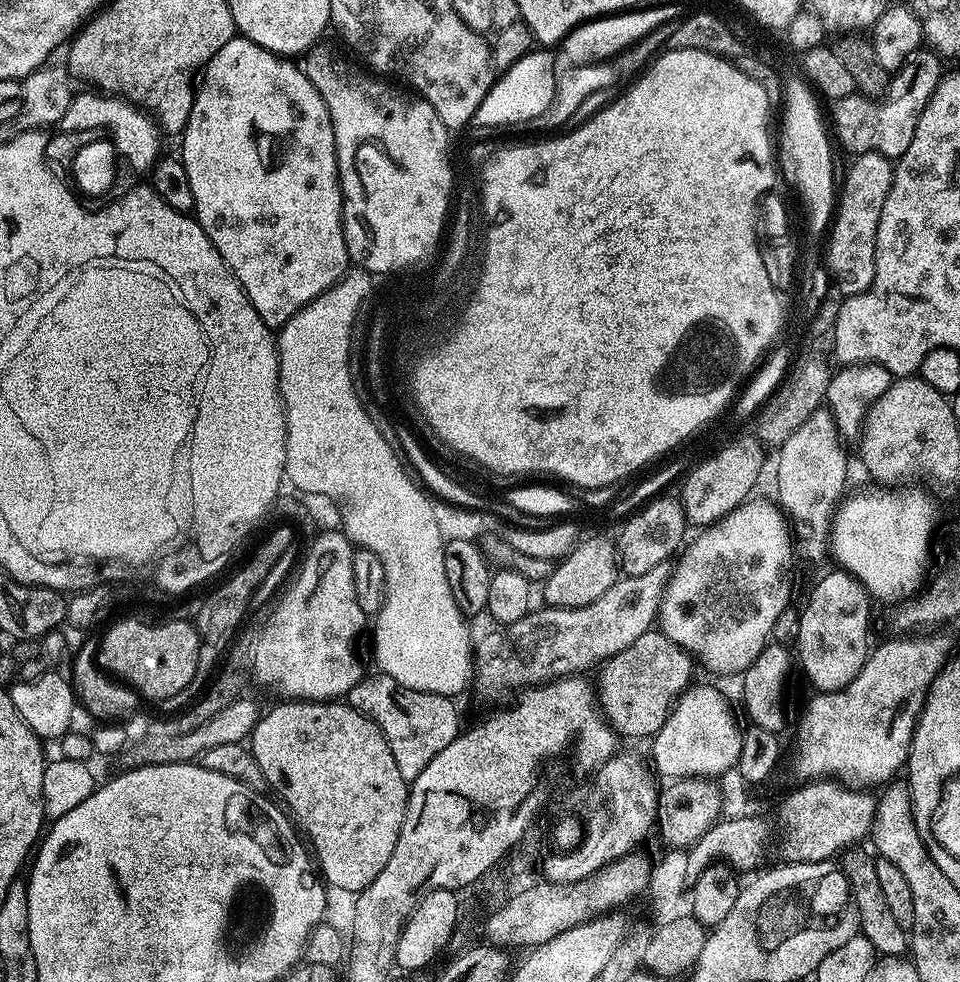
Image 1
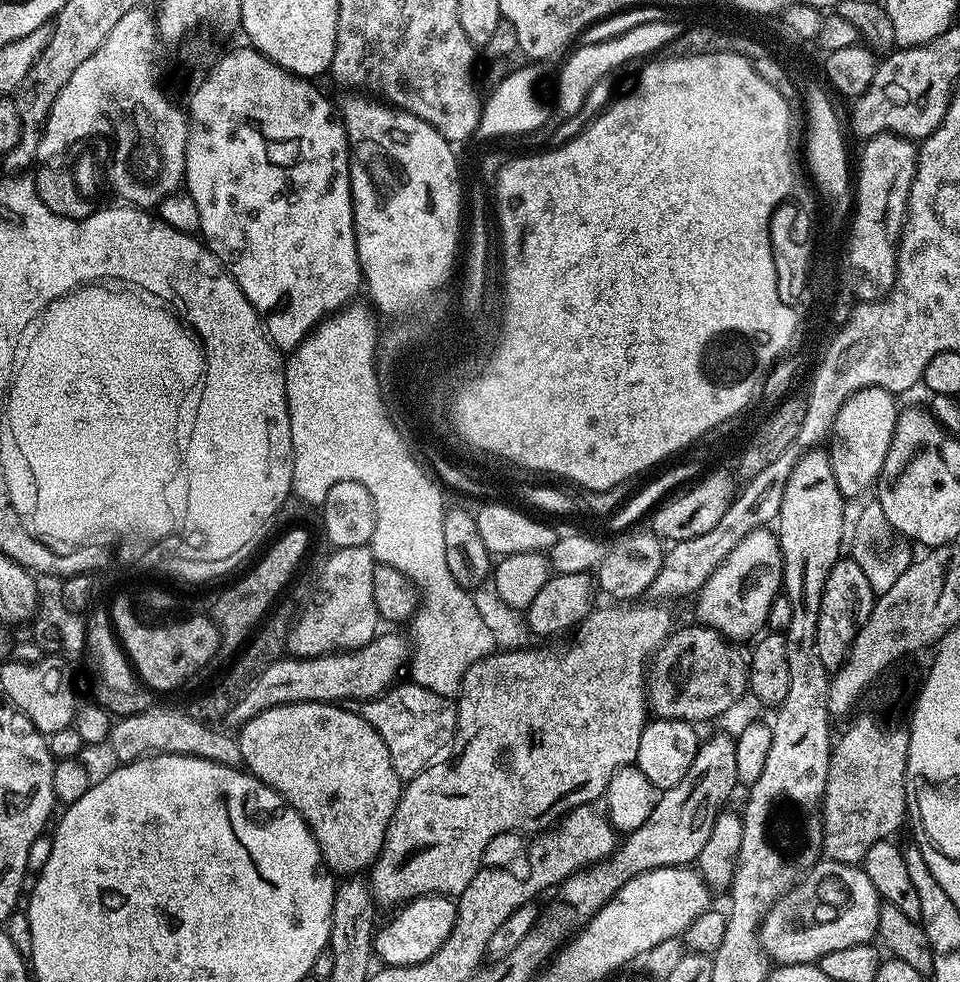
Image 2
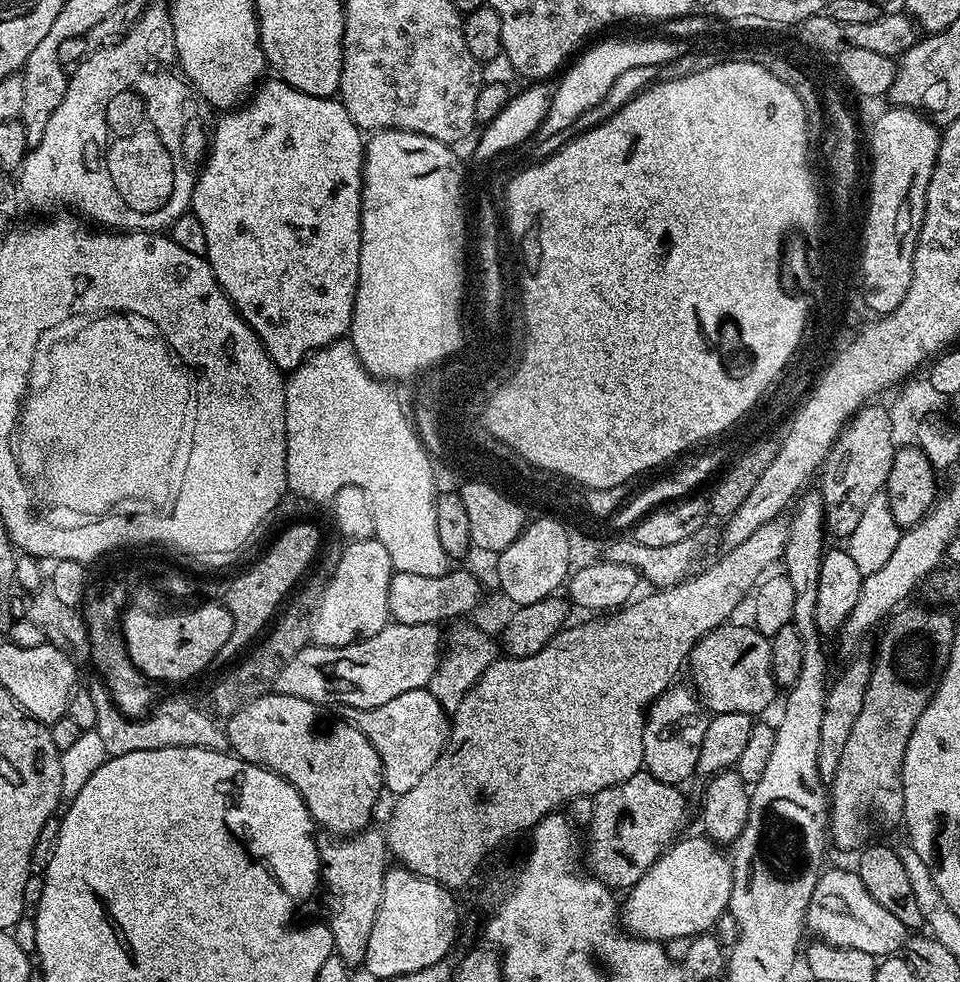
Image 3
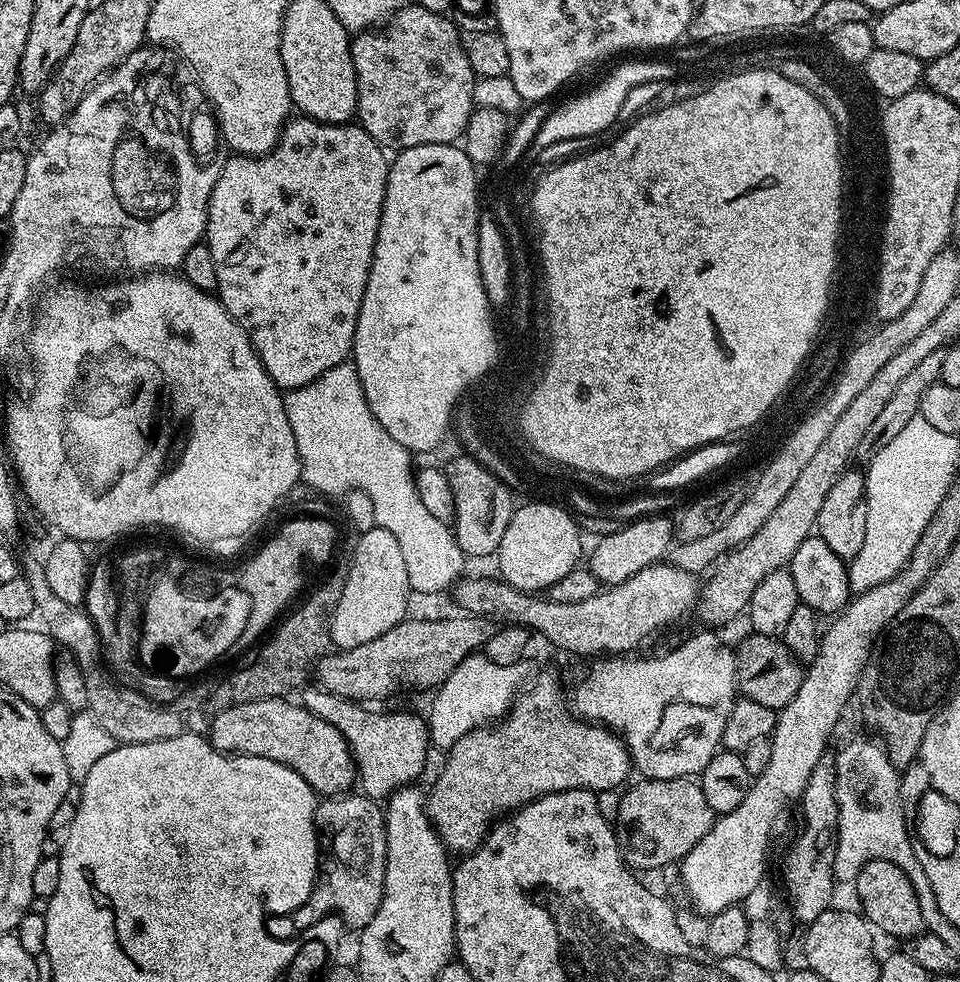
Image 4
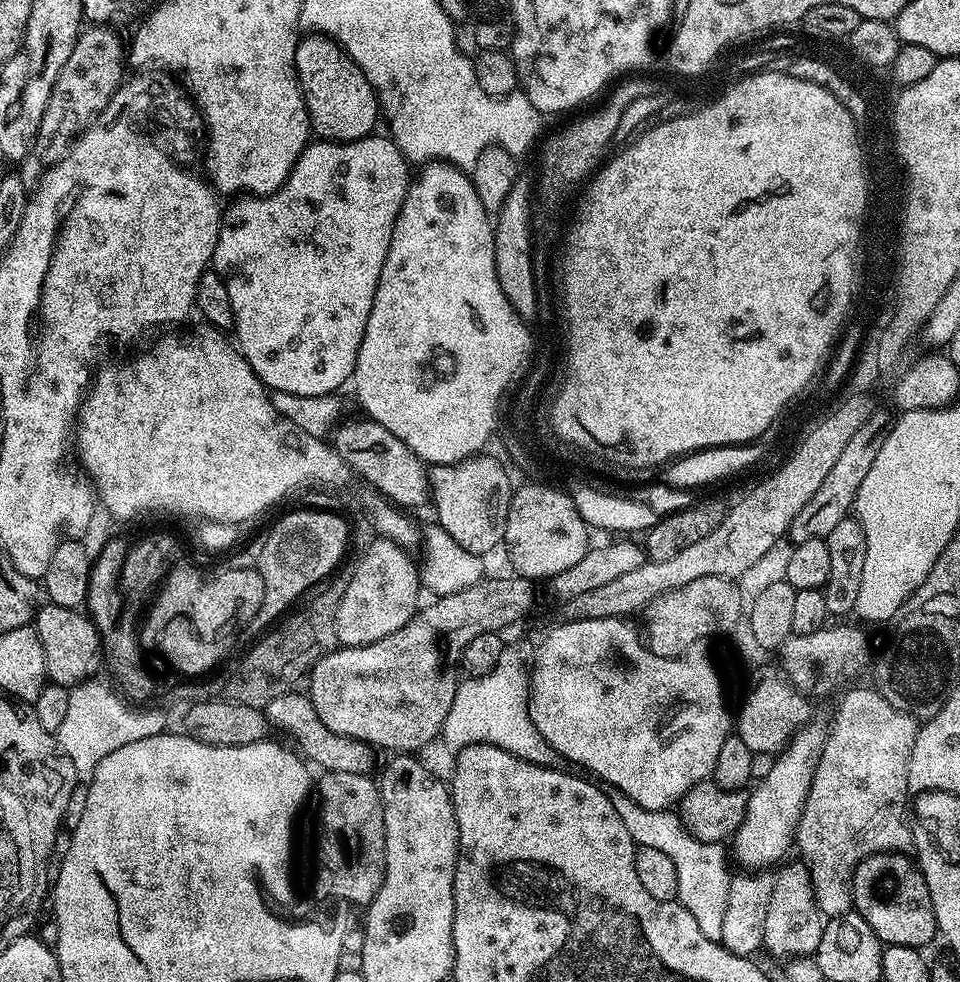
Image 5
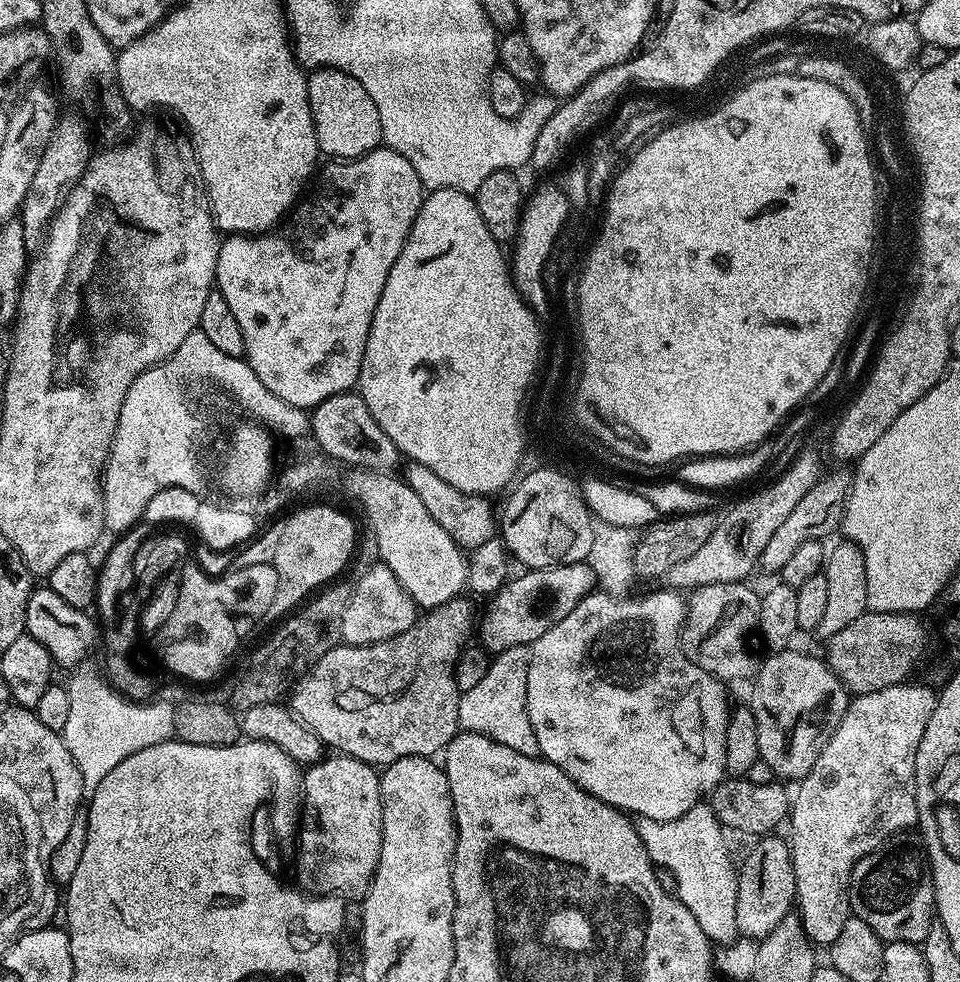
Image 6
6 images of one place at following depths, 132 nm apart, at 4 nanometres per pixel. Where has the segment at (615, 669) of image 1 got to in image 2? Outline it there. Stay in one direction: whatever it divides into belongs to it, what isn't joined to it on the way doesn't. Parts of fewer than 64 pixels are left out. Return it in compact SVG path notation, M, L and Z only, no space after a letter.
M695 626L680 628L656 649L650 660L650 671L646 676L646 704L653 717L662 720L712 720L723 712L728 712L749 691L748 665L746 656L739 652L735 643L729 642L713 628Z

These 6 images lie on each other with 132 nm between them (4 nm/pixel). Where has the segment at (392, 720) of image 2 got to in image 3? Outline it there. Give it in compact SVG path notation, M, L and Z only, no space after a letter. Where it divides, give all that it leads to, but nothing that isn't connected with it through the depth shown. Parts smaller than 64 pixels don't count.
M427 688L398 694L398 698L383 706L347 709L346 719L349 724L362 730L362 734L370 738L374 750L378 750L384 788L392 791L396 798L406 794L406 790L411 790L419 782L422 774L426 774L426 770L438 762L442 750L448 745L449 713Z

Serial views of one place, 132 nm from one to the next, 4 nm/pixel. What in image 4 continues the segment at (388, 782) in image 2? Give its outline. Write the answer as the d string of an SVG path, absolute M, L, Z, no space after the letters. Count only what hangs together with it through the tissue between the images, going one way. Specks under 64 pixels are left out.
M277 698L275 700L259 700L258 702L246 702L245 704L239 704L238 706L230 706L226 710L215 713L211 717L210 727L206 733L207 739L210 741L213 748L218 752L227 752L229 754L235 754L238 756L253 756L254 758L270 758L270 762L278 762L282 766L286 766L290 770L294 770L294 774L298 774L309 786L315 790L321 797L327 798L329 796L339 796L347 793L348 788L357 783L356 779L356 764L352 761L352 752L348 749L348 743L346 738L342 738L342 734L334 726L330 726L330 722L322 722L322 718L318 718L310 710L306 710L304 705L299 702L293 702L288 698Z

